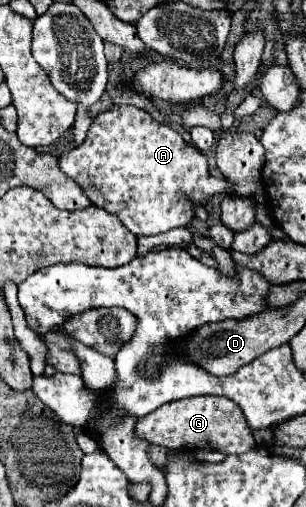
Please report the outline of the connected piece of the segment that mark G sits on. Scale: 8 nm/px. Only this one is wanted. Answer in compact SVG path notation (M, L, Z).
M196 396L168 402L136 424L136 434L156 446L170 450L198 450L212 448L222 454L244 454L256 446L252 430L248 428L238 404L220 396Z

